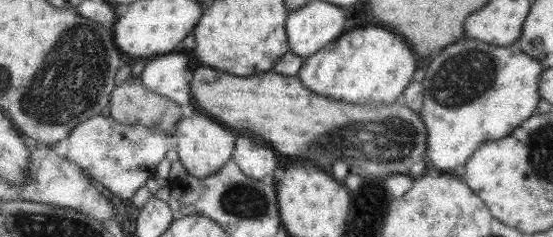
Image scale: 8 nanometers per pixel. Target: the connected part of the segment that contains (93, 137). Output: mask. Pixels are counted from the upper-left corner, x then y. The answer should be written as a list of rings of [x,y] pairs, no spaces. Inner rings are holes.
[[[99,114],[80,122],[69,133],[65,140],[69,152],[65,158],[80,166],[90,178],[101,182],[111,194],[125,200],[156,176],[157,165],[166,157],[171,140],[171,135],[162,134],[158,128],[119,124],[113,117]]]

